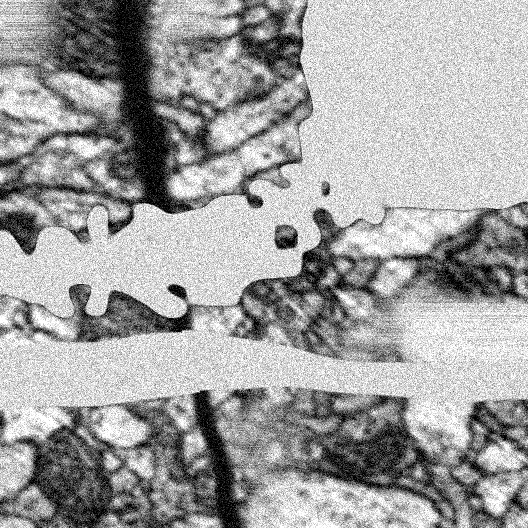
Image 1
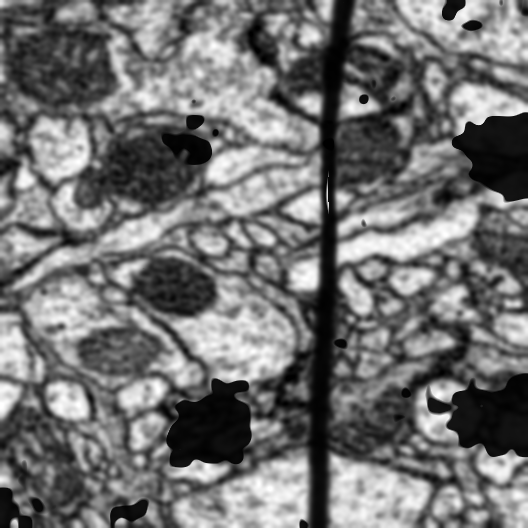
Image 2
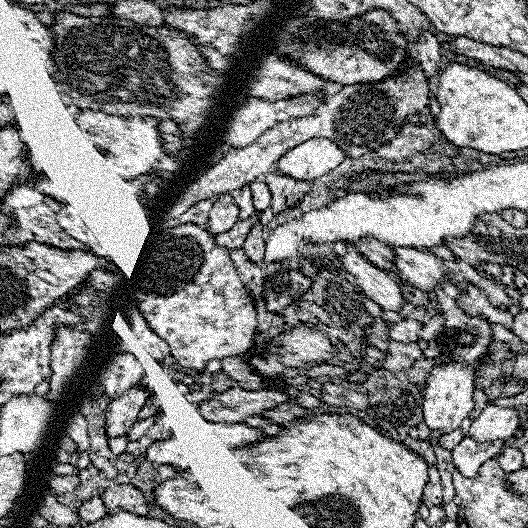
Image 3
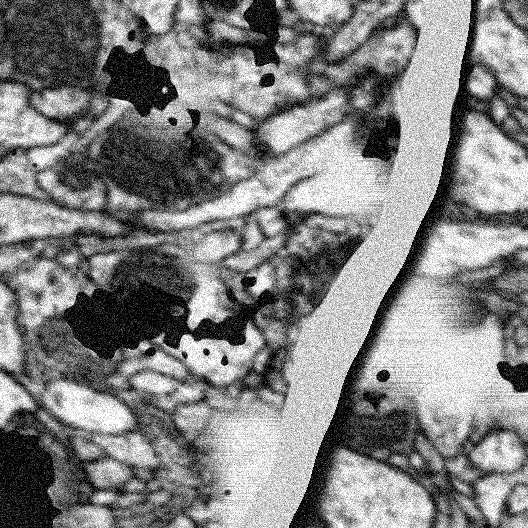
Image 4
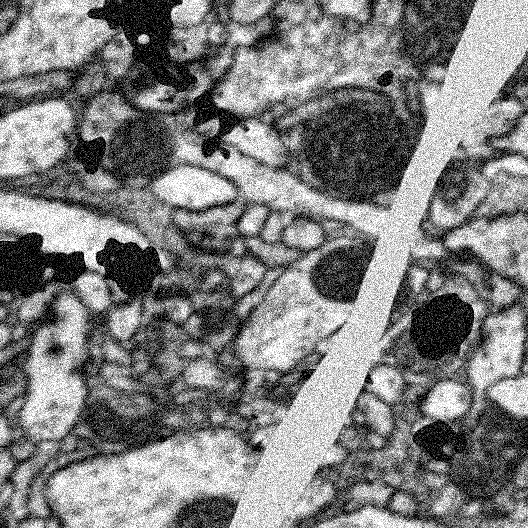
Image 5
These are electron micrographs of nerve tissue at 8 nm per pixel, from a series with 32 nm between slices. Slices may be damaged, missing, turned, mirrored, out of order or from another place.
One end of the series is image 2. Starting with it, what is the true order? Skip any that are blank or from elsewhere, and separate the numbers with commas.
2, 3, 5, 1, 4

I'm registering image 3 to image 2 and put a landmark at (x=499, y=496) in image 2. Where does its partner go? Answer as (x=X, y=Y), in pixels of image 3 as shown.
(x=463, y=488)

